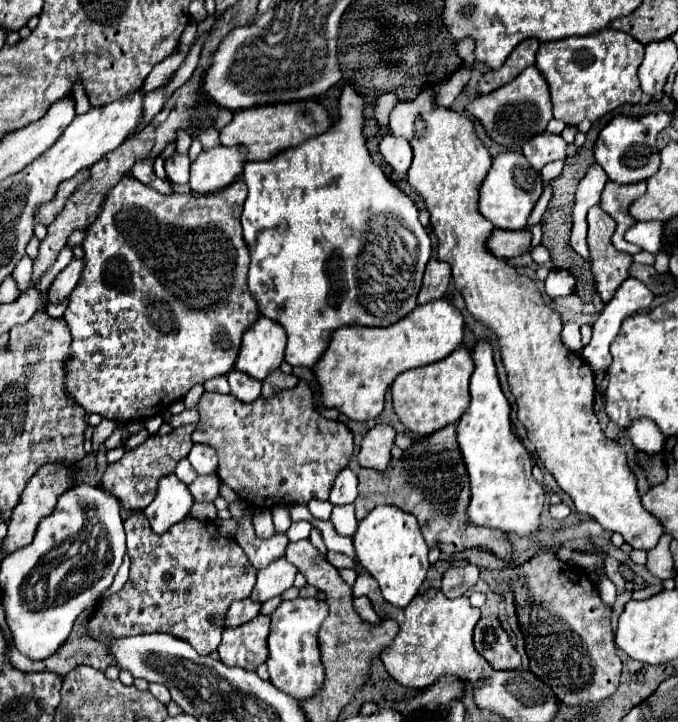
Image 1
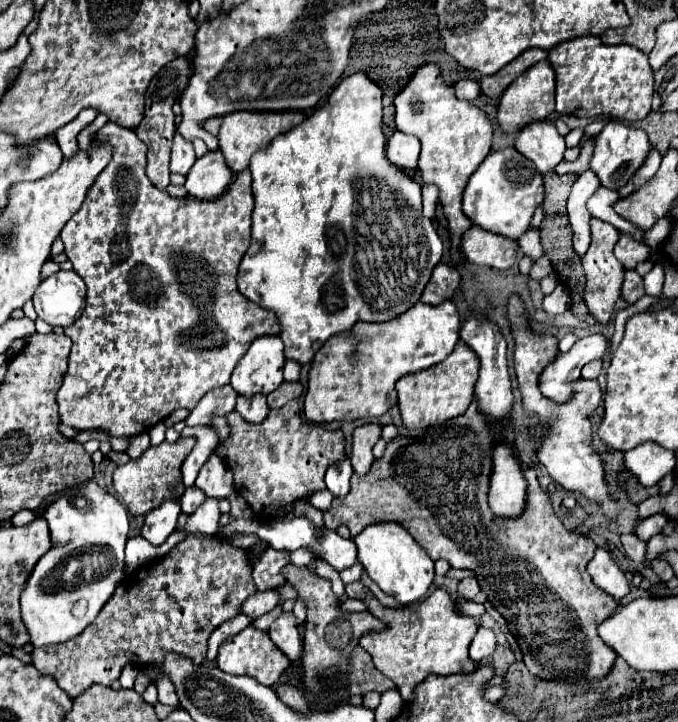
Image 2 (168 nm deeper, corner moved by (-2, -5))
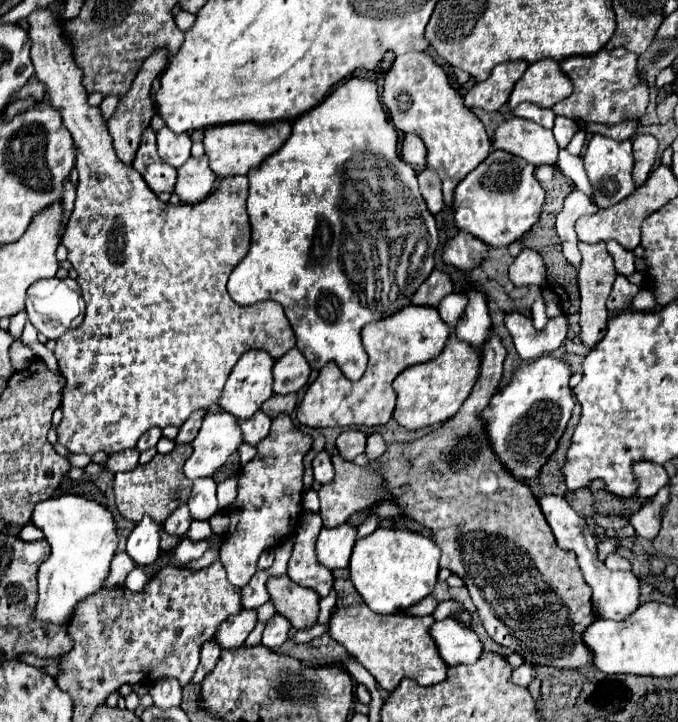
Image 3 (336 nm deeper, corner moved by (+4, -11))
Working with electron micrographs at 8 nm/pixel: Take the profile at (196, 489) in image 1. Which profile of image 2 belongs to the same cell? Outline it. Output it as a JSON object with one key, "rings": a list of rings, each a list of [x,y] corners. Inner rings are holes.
{"rings":[[[191,486],[181,496],[181,510],[185,514],[193,514],[205,500],[207,500],[207,496],[201,494],[201,490],[197,490],[197,486]]]}

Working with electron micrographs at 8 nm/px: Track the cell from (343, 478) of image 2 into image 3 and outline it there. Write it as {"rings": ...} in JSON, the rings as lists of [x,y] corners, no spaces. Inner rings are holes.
{"rings":[[[323,450],[319,452],[315,458],[313,458],[313,476],[319,484],[329,484],[333,482],[333,476],[335,476],[335,470],[333,470],[333,464],[331,464],[331,456]]]}

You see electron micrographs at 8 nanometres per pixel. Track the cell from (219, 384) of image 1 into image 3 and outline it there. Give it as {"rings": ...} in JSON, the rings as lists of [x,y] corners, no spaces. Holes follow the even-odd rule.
{"rings":[[[203,410],[193,412],[193,414],[187,418],[187,422],[179,428],[179,434],[177,434],[177,438],[175,438],[175,444],[189,444],[189,442],[193,442],[195,436],[197,436],[197,432],[199,432],[199,428],[201,428],[203,416],[205,416]]]}

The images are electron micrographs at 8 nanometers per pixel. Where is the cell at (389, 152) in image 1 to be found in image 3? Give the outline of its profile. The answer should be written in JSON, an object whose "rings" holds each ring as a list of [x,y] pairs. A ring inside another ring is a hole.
{"rings":[[[405,134],[403,142],[401,142],[401,156],[407,164],[411,164],[417,172],[421,172],[425,166],[427,166],[427,150],[425,150],[425,144],[419,136],[413,136],[413,134]]]}

